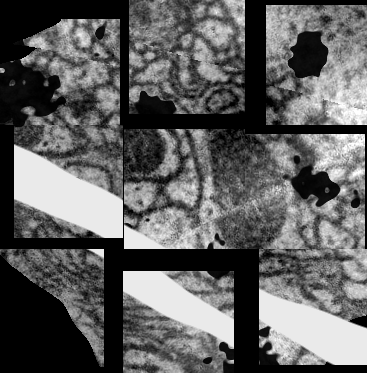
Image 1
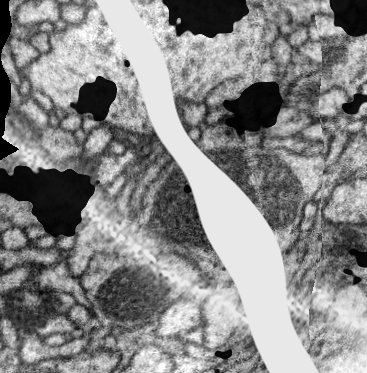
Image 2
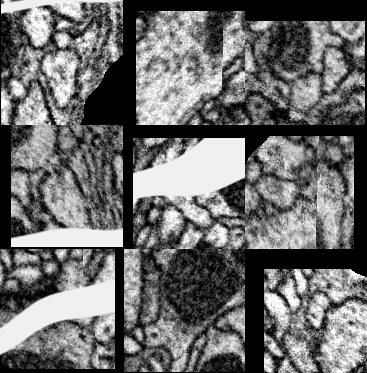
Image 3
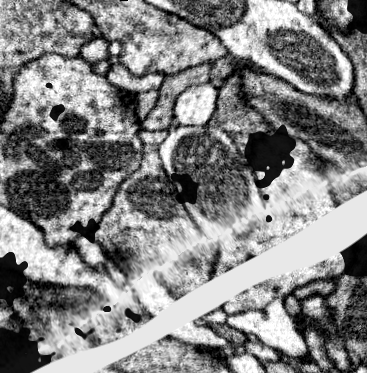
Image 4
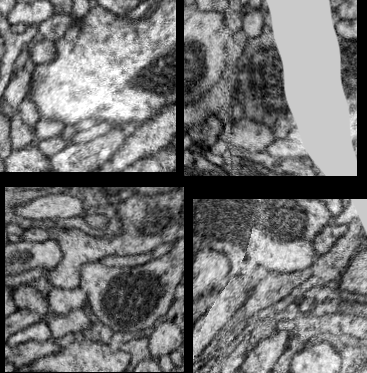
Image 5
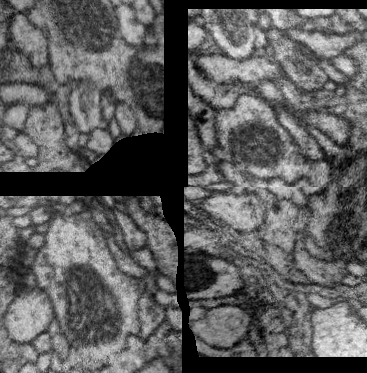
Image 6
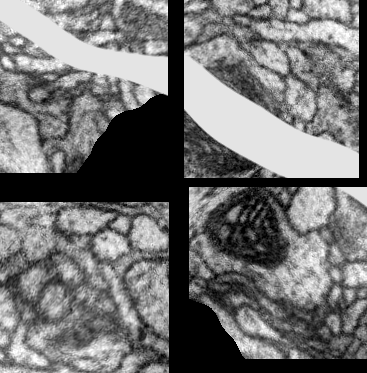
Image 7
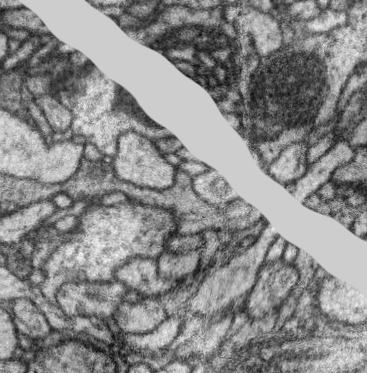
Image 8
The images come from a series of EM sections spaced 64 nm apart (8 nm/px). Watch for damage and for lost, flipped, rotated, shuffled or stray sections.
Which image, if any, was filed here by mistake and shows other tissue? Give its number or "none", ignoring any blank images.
4

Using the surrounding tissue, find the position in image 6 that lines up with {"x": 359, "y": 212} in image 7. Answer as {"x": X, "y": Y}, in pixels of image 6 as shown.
{"x": 363, "y": 104}

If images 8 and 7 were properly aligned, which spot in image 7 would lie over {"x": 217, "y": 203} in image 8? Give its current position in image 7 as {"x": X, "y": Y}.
{"x": 317, "y": 90}

